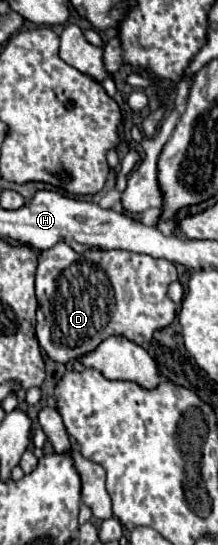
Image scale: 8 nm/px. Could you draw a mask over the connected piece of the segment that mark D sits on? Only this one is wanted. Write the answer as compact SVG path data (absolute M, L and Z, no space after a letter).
M67 243L41 251L35 273L37 287L37 339L53 361L69 363L93 351L109 335L123 335L143 347L149 345L155 329L163 329L177 315L177 305L167 297L169 283L177 281L177 269L167 259L153 259L149 255L129 251L85 251L77 253Z

